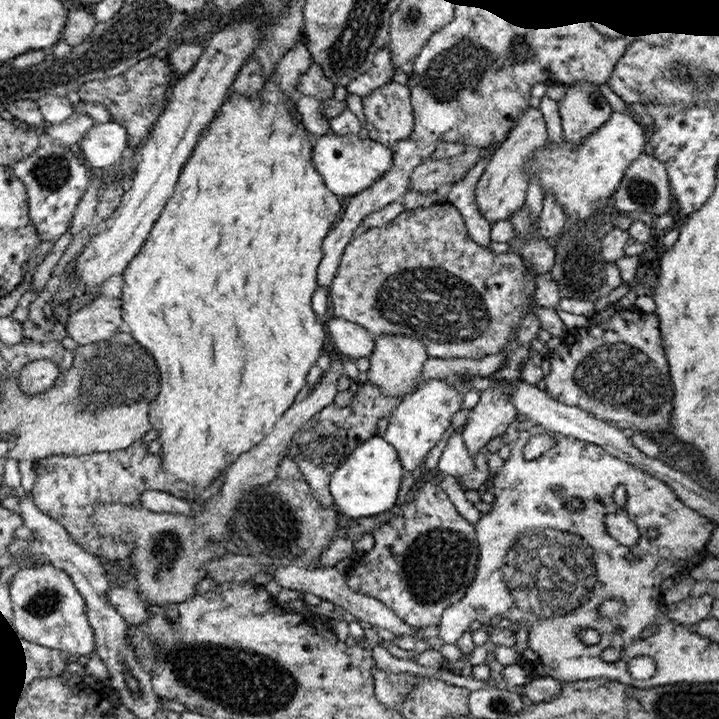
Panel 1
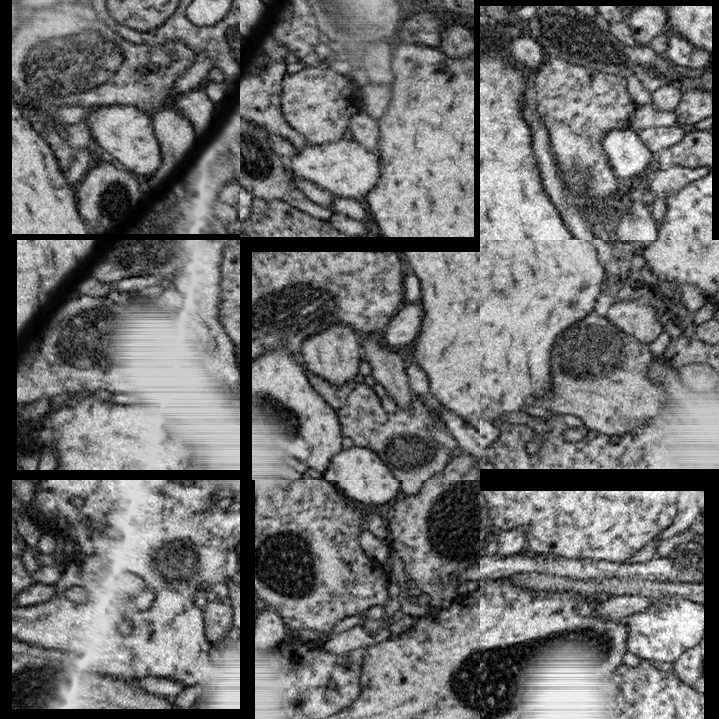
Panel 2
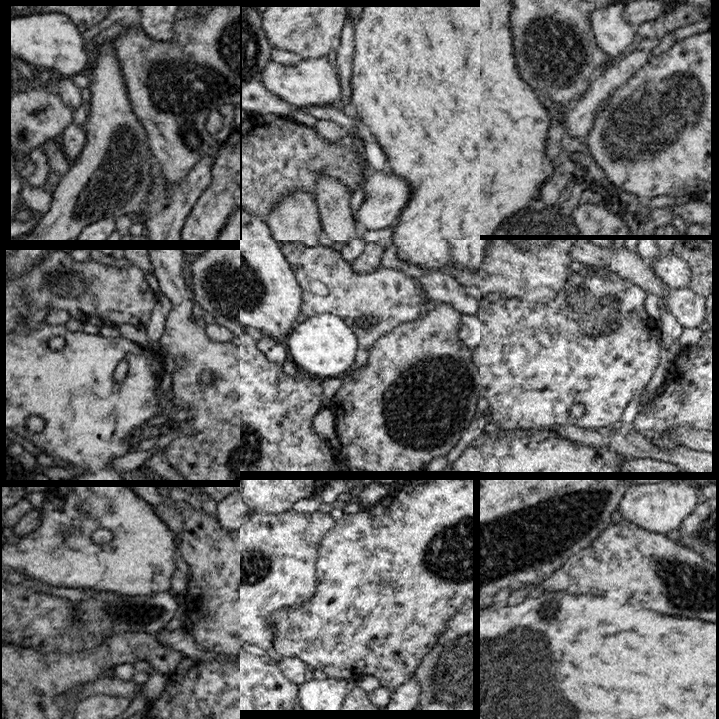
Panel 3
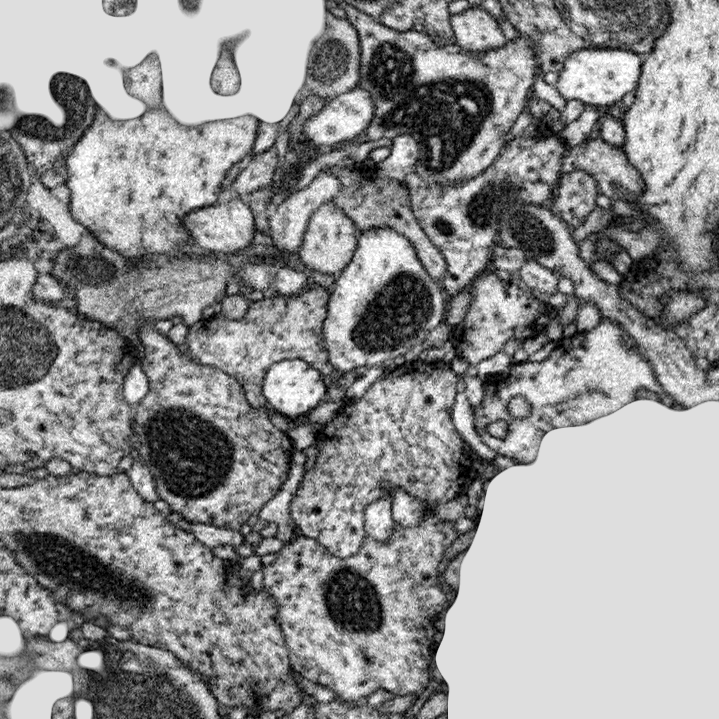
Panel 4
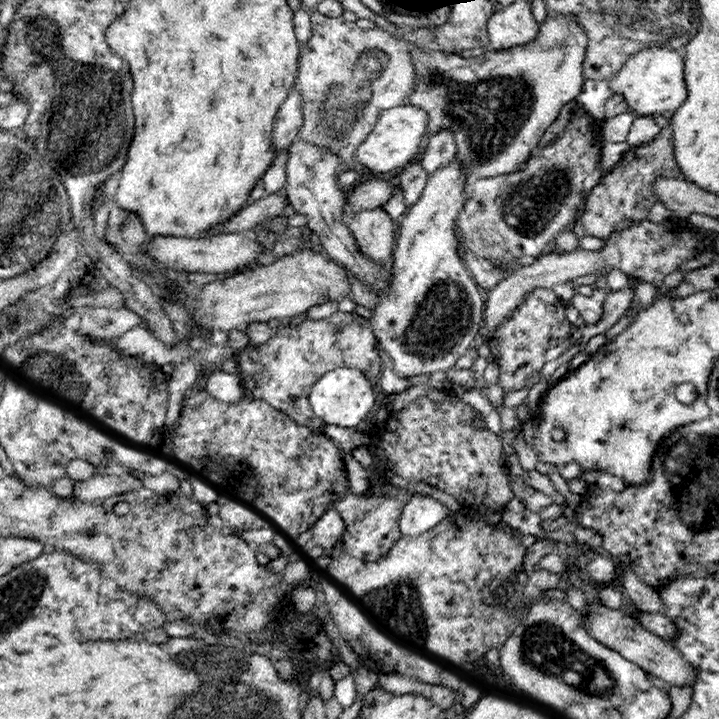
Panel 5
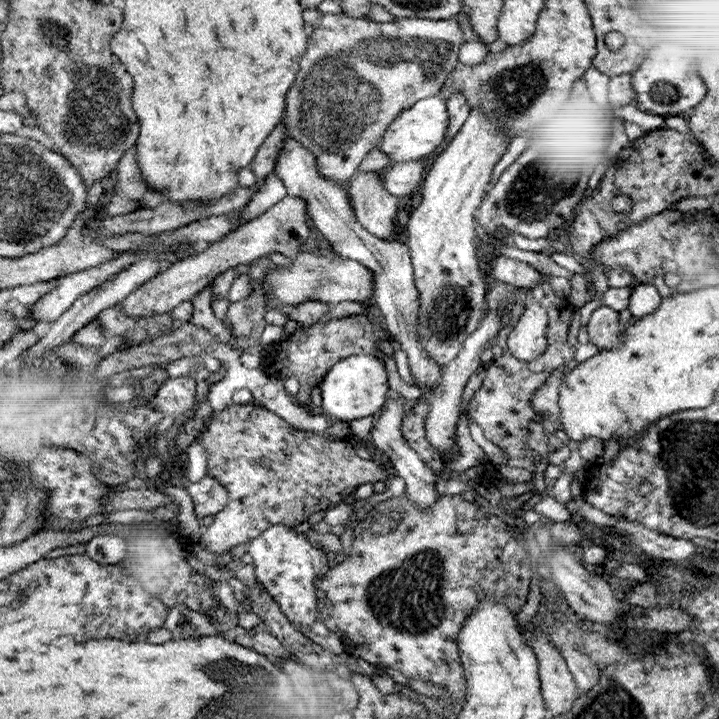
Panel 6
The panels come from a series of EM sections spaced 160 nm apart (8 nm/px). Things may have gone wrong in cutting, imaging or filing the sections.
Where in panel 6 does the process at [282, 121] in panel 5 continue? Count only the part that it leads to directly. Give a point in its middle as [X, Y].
[264, 164]

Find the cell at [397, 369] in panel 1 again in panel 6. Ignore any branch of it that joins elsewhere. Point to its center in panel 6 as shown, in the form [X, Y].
[376, 208]

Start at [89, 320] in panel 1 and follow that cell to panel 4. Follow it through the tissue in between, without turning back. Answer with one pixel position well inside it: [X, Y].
[34, 381]

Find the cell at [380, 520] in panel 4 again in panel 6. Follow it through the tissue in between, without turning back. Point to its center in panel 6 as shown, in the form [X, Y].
[420, 485]

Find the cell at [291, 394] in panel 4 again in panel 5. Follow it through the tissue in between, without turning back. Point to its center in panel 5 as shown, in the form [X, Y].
[342, 398]

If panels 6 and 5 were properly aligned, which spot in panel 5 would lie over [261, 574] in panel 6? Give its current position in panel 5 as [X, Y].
[269, 561]

